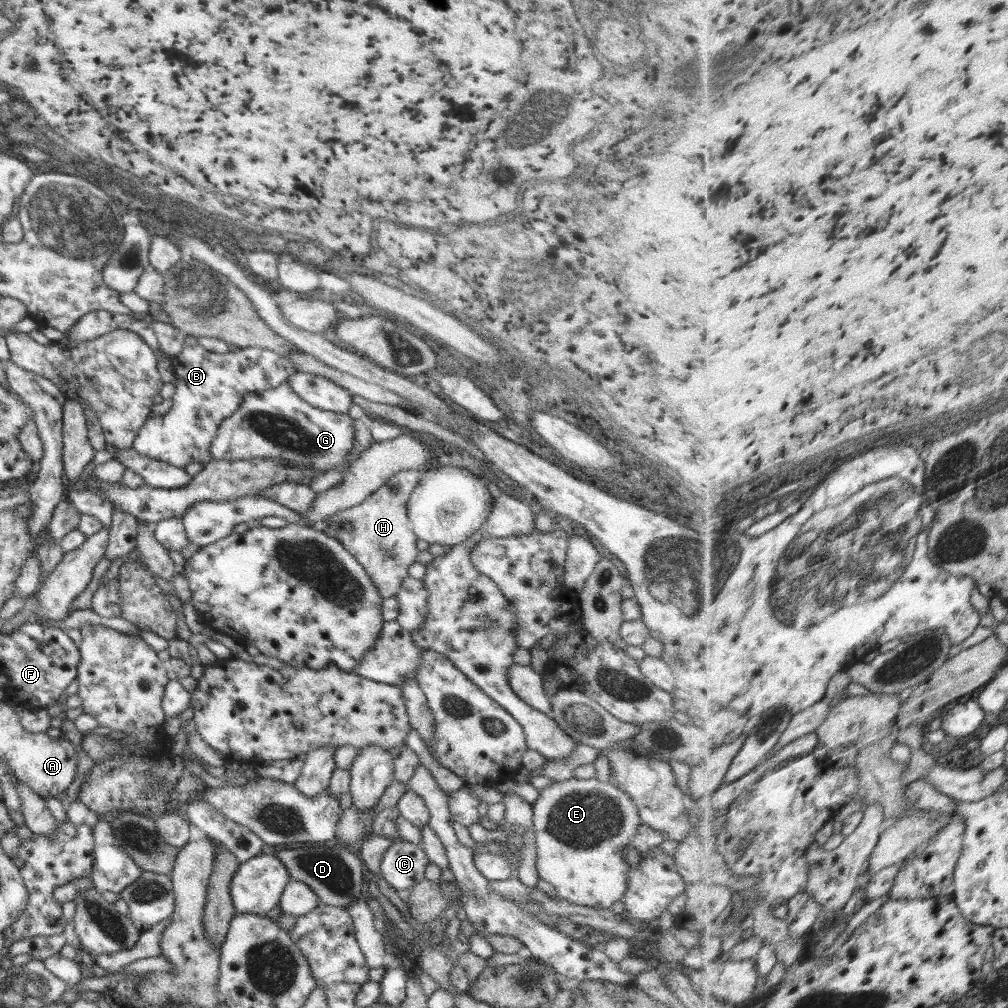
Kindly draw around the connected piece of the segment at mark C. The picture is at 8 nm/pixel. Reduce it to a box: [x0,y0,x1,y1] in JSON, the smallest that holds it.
[380,840,427,892]

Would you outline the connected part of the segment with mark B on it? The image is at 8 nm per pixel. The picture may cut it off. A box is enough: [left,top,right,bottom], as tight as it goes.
[133,337,295,468]

